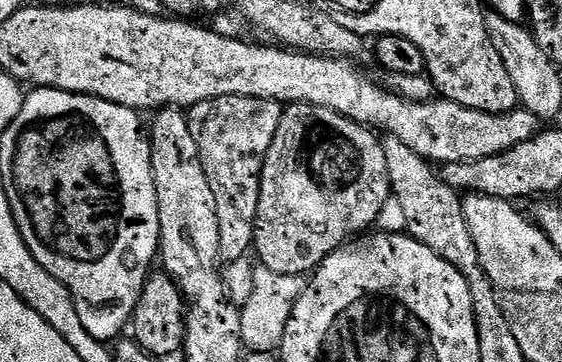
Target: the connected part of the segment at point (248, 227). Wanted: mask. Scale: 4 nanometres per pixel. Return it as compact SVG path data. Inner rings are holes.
M244 96L213 98L199 106L189 107L190 131L196 140L198 159L216 196L222 252L227 259L240 257L254 245L262 169L272 144L279 137L282 110L283 103Z

